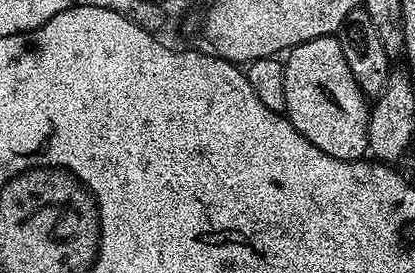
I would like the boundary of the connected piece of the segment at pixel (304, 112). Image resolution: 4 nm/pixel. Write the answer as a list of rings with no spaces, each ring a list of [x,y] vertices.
[[[330,36],[307,40],[293,47],[284,59],[285,83],[287,84],[287,104],[285,114],[289,123],[301,133],[319,152],[332,158],[355,162],[366,157],[369,141],[367,140],[367,124],[369,123],[370,103],[359,88],[355,76],[351,76],[351,68],[347,68],[347,56],[343,56],[340,37]]]

